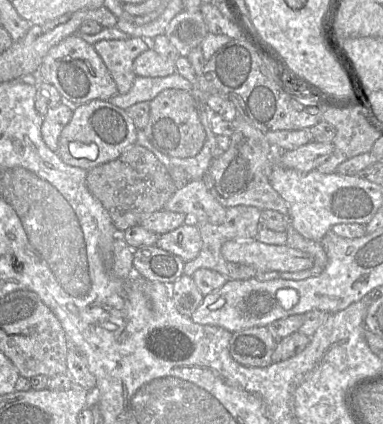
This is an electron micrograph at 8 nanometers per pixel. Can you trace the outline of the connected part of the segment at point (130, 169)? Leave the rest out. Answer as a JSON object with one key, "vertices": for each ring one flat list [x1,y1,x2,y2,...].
{"vertices":[[138,144,128,147,118,158,88,170,86,185,108,211,119,233,163,209,177,190,167,168,151,151]]}

